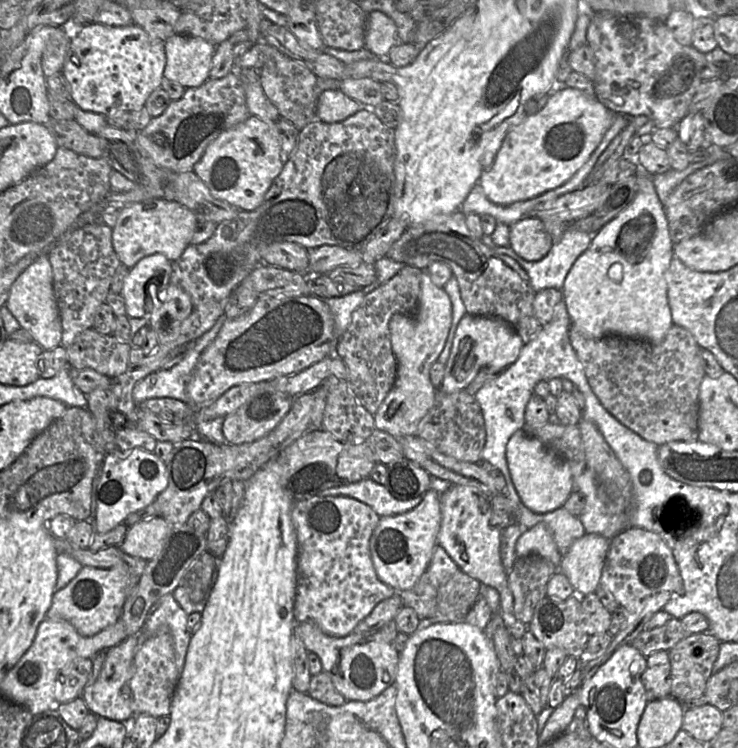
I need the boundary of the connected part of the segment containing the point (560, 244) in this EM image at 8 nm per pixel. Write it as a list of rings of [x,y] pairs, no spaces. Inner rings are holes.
[[[571,223],[561,240],[554,243],[548,254],[538,261],[527,261],[521,258],[510,246],[503,246],[503,250],[514,257],[527,272],[536,293],[546,288],[561,290],[567,274],[576,259],[589,247],[593,235],[578,229]]]

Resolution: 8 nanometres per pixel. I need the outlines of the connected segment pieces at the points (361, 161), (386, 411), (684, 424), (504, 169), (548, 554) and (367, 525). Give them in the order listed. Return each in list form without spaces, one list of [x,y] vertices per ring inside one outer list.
[[[371,111],[357,112],[342,122],[325,123],[316,119],[299,132],[299,140],[294,153],[287,159],[281,173],[276,177],[262,204],[253,211],[241,210],[233,220],[223,221],[216,227],[214,234],[201,244],[189,244],[179,259],[172,262],[171,283],[179,285],[191,298],[193,308],[206,302],[221,302],[228,299],[232,291],[246,279],[258,266],[265,264],[260,247],[273,242],[294,242],[306,249],[323,245],[341,246],[350,250],[362,251],[379,231],[394,217],[396,206],[396,178],[394,162],[396,158],[395,130],[387,127]]]
[[[425,270],[416,315],[394,314],[389,322],[392,348],[397,359],[397,376],[392,389],[374,415],[377,429],[394,437],[417,435],[420,422],[435,403],[436,388],[430,379],[430,369],[445,346],[452,318],[449,295],[444,288],[431,281]]]
[[[571,324],[569,339],[593,392],[622,424],[658,446],[671,441],[697,440],[699,388],[706,373],[701,359],[702,348],[687,329],[673,324],[661,343],[652,344],[617,335],[587,338]]]
[[[556,77],[556,88],[546,105],[509,130],[493,164],[480,176],[478,183],[484,194],[496,204],[508,205],[561,186],[589,159],[615,115],[596,96],[559,85]]]
[[[538,523],[524,532],[516,542],[516,558],[531,554],[540,555],[559,568],[562,554],[546,523]]]
[[[315,495],[293,501],[291,519],[297,542],[297,585],[293,619],[295,622],[314,623],[330,636],[347,636],[378,603],[397,593],[378,578],[371,558],[370,538],[380,516],[369,505],[351,497]]]

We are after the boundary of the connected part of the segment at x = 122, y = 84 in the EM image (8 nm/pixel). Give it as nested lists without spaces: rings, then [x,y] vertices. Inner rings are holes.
[[[89,23],[78,26],[72,35],[62,72],[71,86],[72,100],[80,109],[108,116],[143,108],[150,94],[162,85],[165,67],[165,42],[150,36],[137,24],[109,26]]]

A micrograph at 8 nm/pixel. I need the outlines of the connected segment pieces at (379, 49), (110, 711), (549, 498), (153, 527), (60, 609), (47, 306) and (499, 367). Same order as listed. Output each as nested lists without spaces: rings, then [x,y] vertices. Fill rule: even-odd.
[[[381,11],[367,15],[365,46],[378,58],[387,56],[393,46],[399,43],[395,22]]]
[[[135,634],[127,636],[106,651],[99,674],[92,677],[91,673],[91,681],[84,687],[81,695],[91,713],[122,722],[135,715],[130,680],[134,672],[134,657],[138,647],[138,635]]]
[[[525,429],[517,430],[509,439],[506,457],[513,484],[523,504],[535,513],[548,513],[563,507],[574,491],[574,479],[566,460],[549,450]]]
[[[163,517],[142,520],[129,527],[119,547],[130,556],[150,561],[161,552],[169,529]]]
[[[83,566],[77,576],[53,595],[46,617],[68,621],[83,636],[93,636],[121,617],[126,602],[125,588],[130,579],[126,567],[99,569]]]
[[[48,255],[40,256],[17,277],[11,286],[6,305],[21,327],[31,332],[34,342],[43,350],[61,345],[61,317],[54,294],[53,270]]]
[[[466,313],[457,326],[452,349],[445,367],[444,379],[440,388],[445,393],[454,393],[465,389],[482,368],[487,367],[494,372],[505,370],[517,360],[523,345],[524,343],[521,336],[514,327],[504,319]]]

